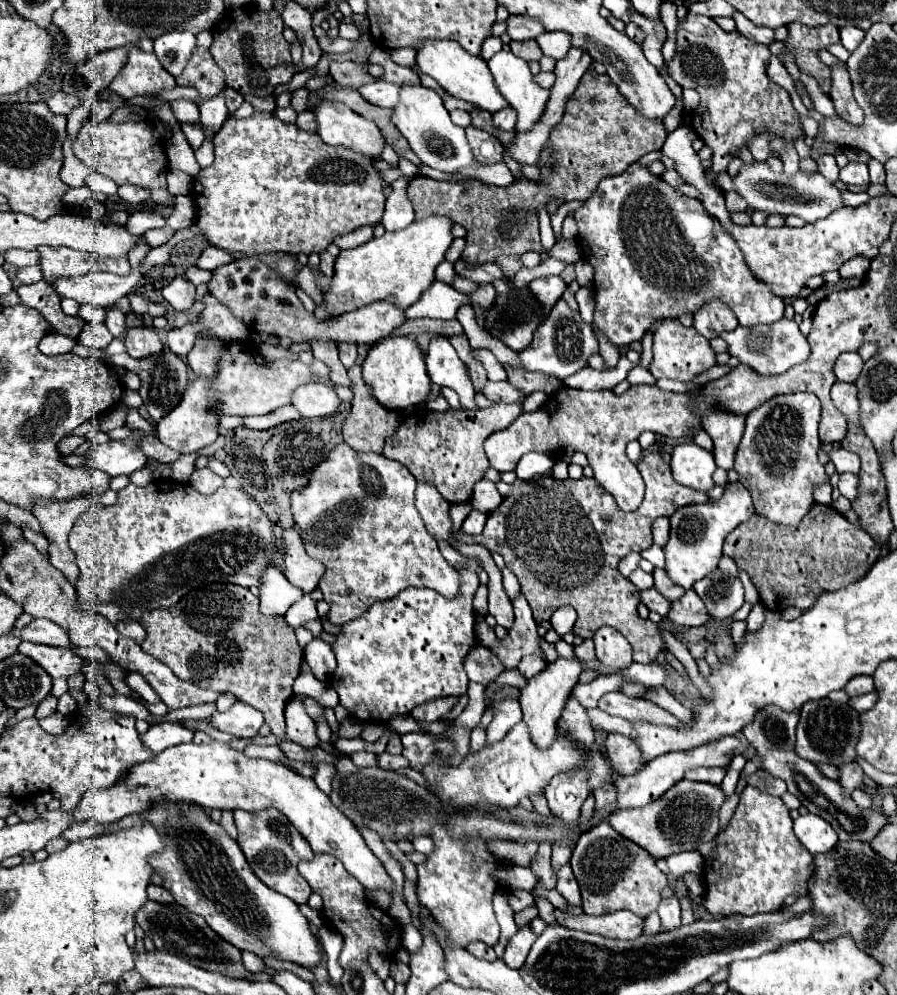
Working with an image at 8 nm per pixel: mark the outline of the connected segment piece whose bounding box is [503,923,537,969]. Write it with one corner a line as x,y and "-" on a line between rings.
525,923
523,927
519,927
517,935
513,935
507,943
507,949
505,949
505,955
503,955
503,961
513,967
513,969
521,969
525,965
525,959
527,959
527,953
531,949
531,945
535,943
537,935
535,931
529,927
529,923

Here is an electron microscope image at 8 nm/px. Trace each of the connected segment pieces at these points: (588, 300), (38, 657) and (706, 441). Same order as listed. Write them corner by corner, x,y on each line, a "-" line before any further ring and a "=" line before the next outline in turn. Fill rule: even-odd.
581,287
577,293
575,293
575,299
579,303
579,311
581,311
581,317
585,323
593,325
593,289
585,289
=
21,643
19,653
31,657
53,679
69,677
83,669
81,659
71,649
55,649
53,645
37,645
37,643
=
695,429
695,431
691,433
691,439
693,439
699,447
705,447
705,449
713,451
713,441
711,441
711,437
705,433
705,429

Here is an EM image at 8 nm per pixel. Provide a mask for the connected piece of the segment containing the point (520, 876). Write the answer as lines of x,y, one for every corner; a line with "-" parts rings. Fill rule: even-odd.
503,867
501,871
497,871
497,881
507,887
507,889
525,889
525,891
531,891
537,883
539,883
539,877
531,871
531,867

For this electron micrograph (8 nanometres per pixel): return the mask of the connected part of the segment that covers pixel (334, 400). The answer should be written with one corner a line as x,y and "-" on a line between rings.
307,383
293,393
293,405
303,413
303,417
315,419
335,415
339,411
341,399
331,385

